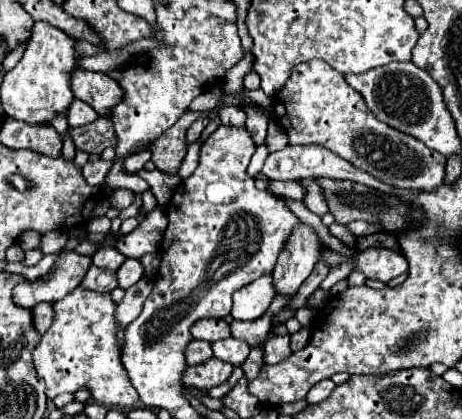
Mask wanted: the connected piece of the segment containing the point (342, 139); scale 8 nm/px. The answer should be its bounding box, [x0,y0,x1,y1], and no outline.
[274,59,446,193]

